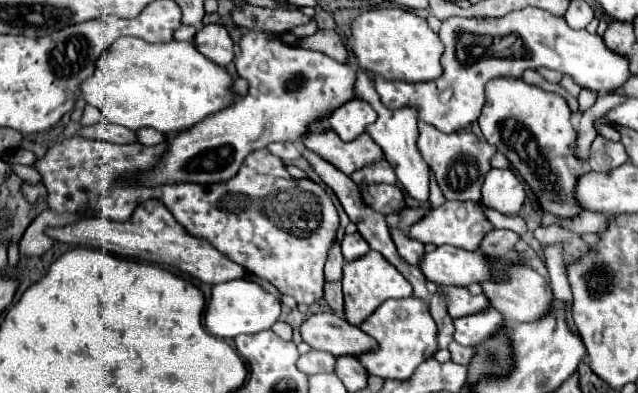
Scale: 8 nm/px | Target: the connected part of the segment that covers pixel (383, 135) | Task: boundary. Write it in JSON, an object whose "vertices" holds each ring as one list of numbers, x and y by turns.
{"vertices":[[358,72,358,84,356,84,356,96,358,98,366,98,378,112,378,120,374,124,370,124,370,128,366,130,372,140,382,148,386,160,390,162,390,166,394,166,398,182,402,184,402,188,408,192,408,196,412,196,418,202,426,202,430,196,430,168,428,164,422,160,418,148,416,148,416,138,418,138,418,118,414,108,400,108,400,110,390,110,384,104,380,104,378,94,374,92,374,82,364,74]]}

